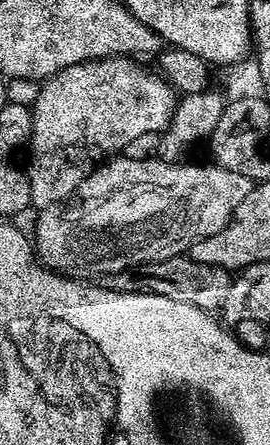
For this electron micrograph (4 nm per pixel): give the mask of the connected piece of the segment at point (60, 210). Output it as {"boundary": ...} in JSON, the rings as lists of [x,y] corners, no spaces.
{"boundary":[[[112,157],[99,164],[90,175],[81,181],[79,190],[66,203],[56,203],[53,207],[44,207],[38,212],[35,219],[35,239],[33,235],[33,247],[38,258],[42,260],[48,268],[54,269],[68,277],[87,277],[83,275],[100,275],[106,277],[118,271],[128,271],[130,267],[140,267],[143,263],[160,263],[166,259],[174,259],[190,252],[191,246],[198,239],[207,239],[211,235],[216,235],[222,227],[227,226],[232,213],[249,197],[253,186],[253,180],[249,177],[241,177],[241,173],[229,173],[229,169],[218,165],[202,167],[199,163],[184,161],[182,163],[166,163],[164,159],[152,157],[152,159],[123,159],[124,157]]]}

